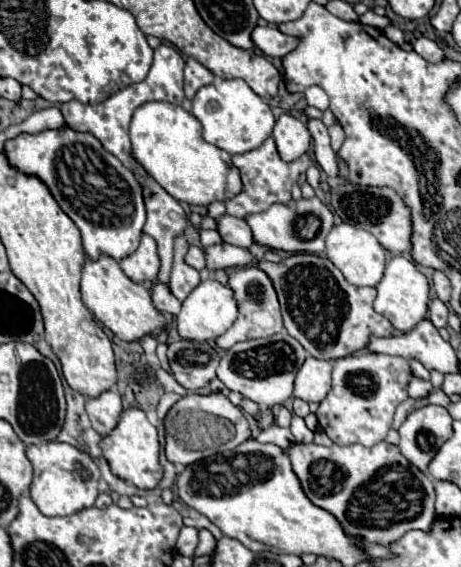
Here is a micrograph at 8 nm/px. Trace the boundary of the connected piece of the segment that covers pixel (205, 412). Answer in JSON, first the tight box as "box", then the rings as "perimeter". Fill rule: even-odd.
{"box":[165,393,251,465],"perimeter":[[[211,393],[207,397],[203,395],[181,397],[165,417],[165,431],[167,431],[165,435],[167,459],[171,463],[181,463],[181,465],[191,465],[205,457],[235,449],[243,441],[251,439],[251,427],[243,411],[235,407],[221,393]]]}

